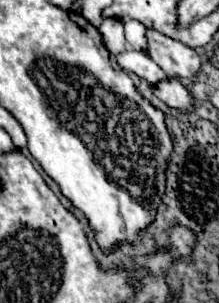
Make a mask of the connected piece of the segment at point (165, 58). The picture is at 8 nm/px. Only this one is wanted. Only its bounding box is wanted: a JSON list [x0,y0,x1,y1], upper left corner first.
[148,29,200,77]

